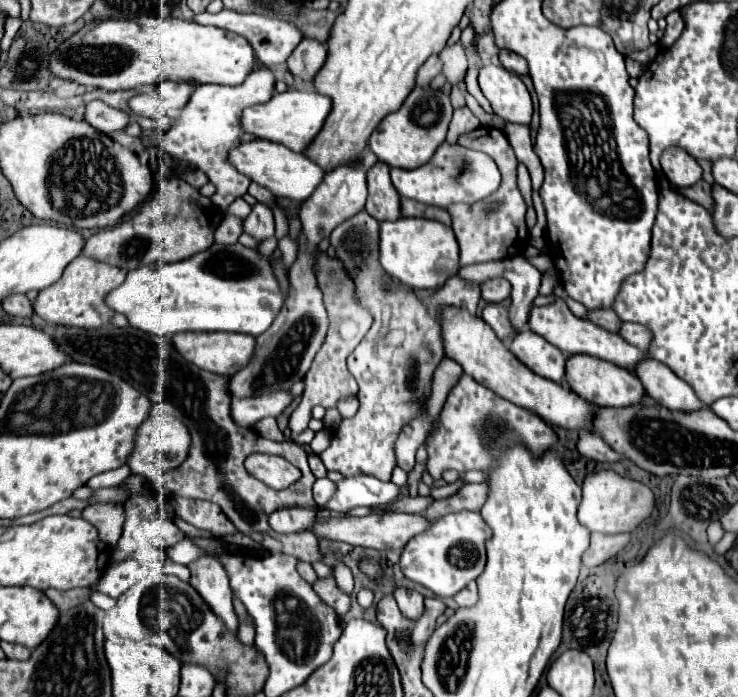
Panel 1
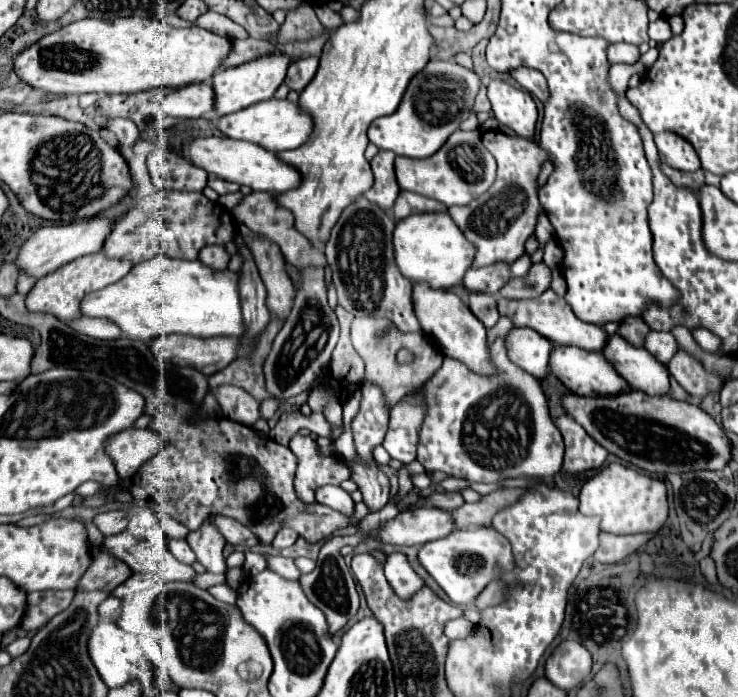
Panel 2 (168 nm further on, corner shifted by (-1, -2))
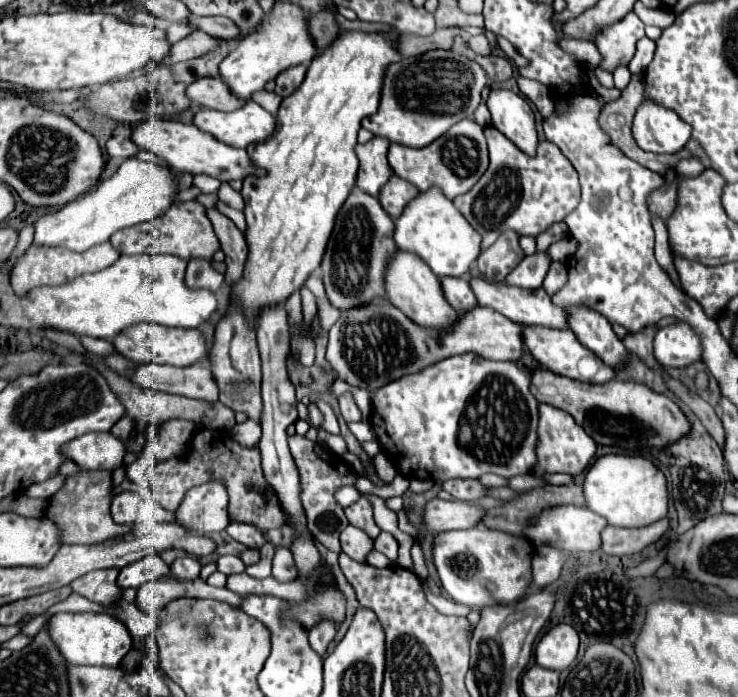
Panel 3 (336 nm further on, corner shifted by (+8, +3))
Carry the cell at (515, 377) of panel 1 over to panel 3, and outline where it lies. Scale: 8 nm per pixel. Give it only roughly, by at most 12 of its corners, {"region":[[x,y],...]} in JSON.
{"region":[[414,253],[386,269],[392,305],[420,325],[444,329],[458,313]]}

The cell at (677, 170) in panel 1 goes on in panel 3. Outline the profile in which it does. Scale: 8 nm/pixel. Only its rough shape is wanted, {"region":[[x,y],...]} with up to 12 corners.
{"region":[[642,101],[632,133],[640,149],[676,153],[692,129],[672,109]]}

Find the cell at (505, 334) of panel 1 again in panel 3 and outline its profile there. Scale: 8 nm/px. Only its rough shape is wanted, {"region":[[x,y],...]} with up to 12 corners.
{"region":[[442,277],[442,293],[458,313],[478,305],[466,277]]}

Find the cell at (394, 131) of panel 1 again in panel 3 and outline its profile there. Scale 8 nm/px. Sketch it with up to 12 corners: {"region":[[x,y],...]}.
{"region":[[456,51],[388,65],[362,127],[426,147],[480,105],[486,71]]}

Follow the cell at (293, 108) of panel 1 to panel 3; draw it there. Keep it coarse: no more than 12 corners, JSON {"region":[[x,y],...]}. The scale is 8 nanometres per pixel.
{"region":[[250,99],[230,113],[200,109],[194,125],[224,145],[264,141],[276,119]]}

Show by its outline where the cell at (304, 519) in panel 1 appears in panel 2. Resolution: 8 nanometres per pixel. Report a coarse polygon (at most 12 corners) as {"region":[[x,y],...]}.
{"region":[[281,526],[273,540],[273,548],[295,544],[299,534],[289,526]]}

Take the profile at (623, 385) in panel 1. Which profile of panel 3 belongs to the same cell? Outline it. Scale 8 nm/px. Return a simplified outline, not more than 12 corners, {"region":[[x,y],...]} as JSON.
{"region":[[522,325],[534,359],[558,375],[608,383],[616,375],[570,329]]}

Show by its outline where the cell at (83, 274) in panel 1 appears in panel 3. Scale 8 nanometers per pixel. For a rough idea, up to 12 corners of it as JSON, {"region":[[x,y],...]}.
{"region":[[108,241],[82,253],[32,243],[14,261],[12,287],[62,285],[106,269]]}

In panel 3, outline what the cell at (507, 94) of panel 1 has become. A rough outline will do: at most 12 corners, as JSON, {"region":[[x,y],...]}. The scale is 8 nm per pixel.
{"region":[[496,87],[486,103],[492,125],[526,155],[538,133],[534,111],[514,91]]}

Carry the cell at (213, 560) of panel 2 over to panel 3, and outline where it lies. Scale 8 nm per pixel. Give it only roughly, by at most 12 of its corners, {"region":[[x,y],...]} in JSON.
{"region":[[226,485],[188,489],[176,521],[204,535],[230,525]]}

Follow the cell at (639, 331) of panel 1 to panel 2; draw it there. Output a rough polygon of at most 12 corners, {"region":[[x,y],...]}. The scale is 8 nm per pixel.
{"region":[[651,330],[645,350],[667,364],[677,352],[677,340],[669,332]]}

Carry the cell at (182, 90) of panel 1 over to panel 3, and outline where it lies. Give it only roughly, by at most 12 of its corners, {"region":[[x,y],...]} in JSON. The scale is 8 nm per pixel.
{"region":[[222,79],[194,81],[186,95],[206,109],[234,111],[246,101],[230,97]]}

